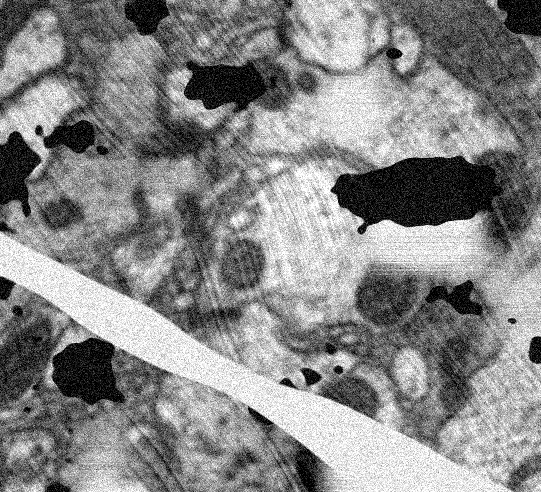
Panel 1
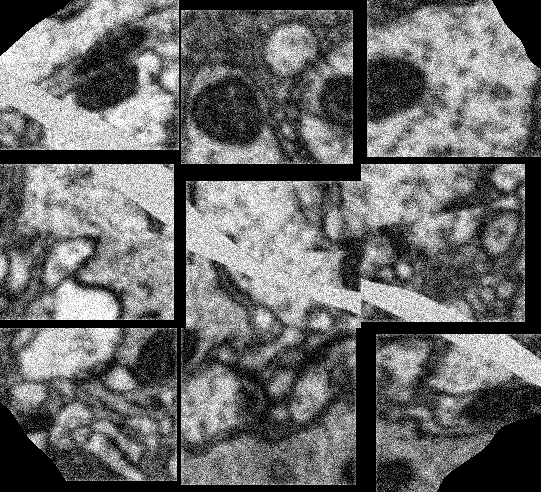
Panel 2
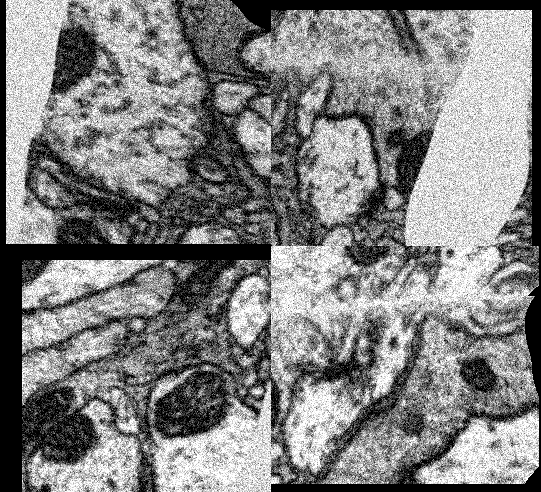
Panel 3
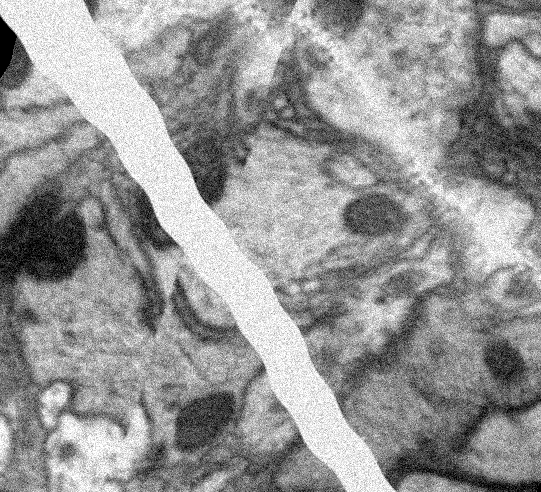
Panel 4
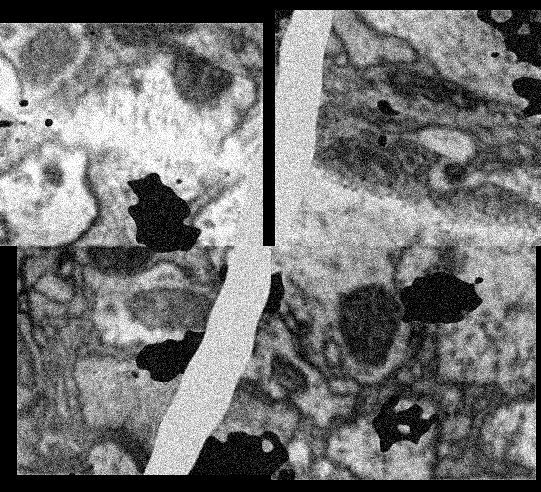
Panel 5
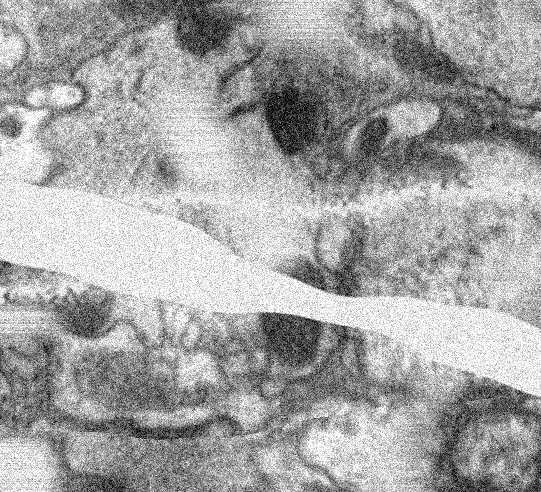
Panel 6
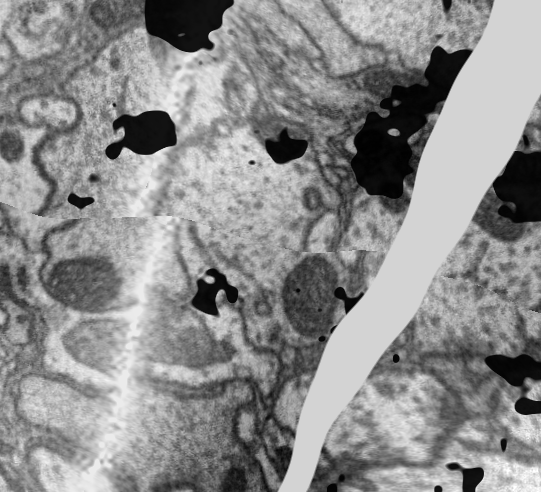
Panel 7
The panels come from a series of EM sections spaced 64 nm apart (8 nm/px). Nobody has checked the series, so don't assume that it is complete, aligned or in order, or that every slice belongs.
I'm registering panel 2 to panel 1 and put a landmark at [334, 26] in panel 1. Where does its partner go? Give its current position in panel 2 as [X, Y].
[76, 334]

